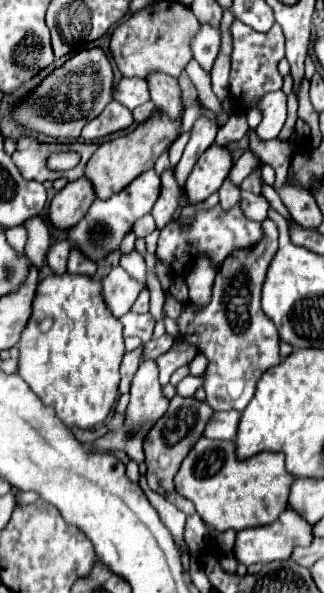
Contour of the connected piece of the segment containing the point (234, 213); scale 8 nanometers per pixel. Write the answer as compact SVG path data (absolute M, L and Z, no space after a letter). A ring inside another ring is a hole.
M216 203L210 209L196 211L192 217L174 219L172 223L168 223L160 233L156 257L172 271L172 277L186 279L186 275L192 271L200 255L206 255L212 267L218 271L224 259L232 255L232 251L254 247L256 243L260 243L260 239L262 239L262 223L246 219L244 211L240 209L240 203L236 203L232 209L222 209L222 205Z

